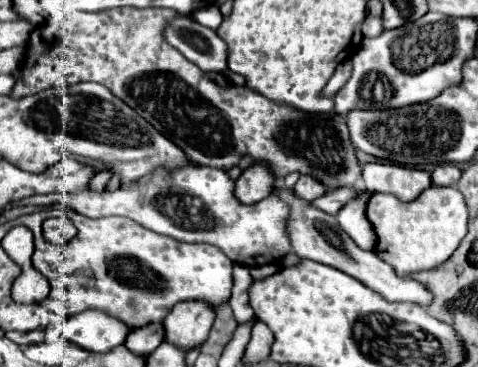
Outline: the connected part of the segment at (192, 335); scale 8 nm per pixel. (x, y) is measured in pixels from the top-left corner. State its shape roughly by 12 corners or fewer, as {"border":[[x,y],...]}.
{"border":[[178,303],[164,319],[164,341],[184,351],[210,335],[214,309]]}

